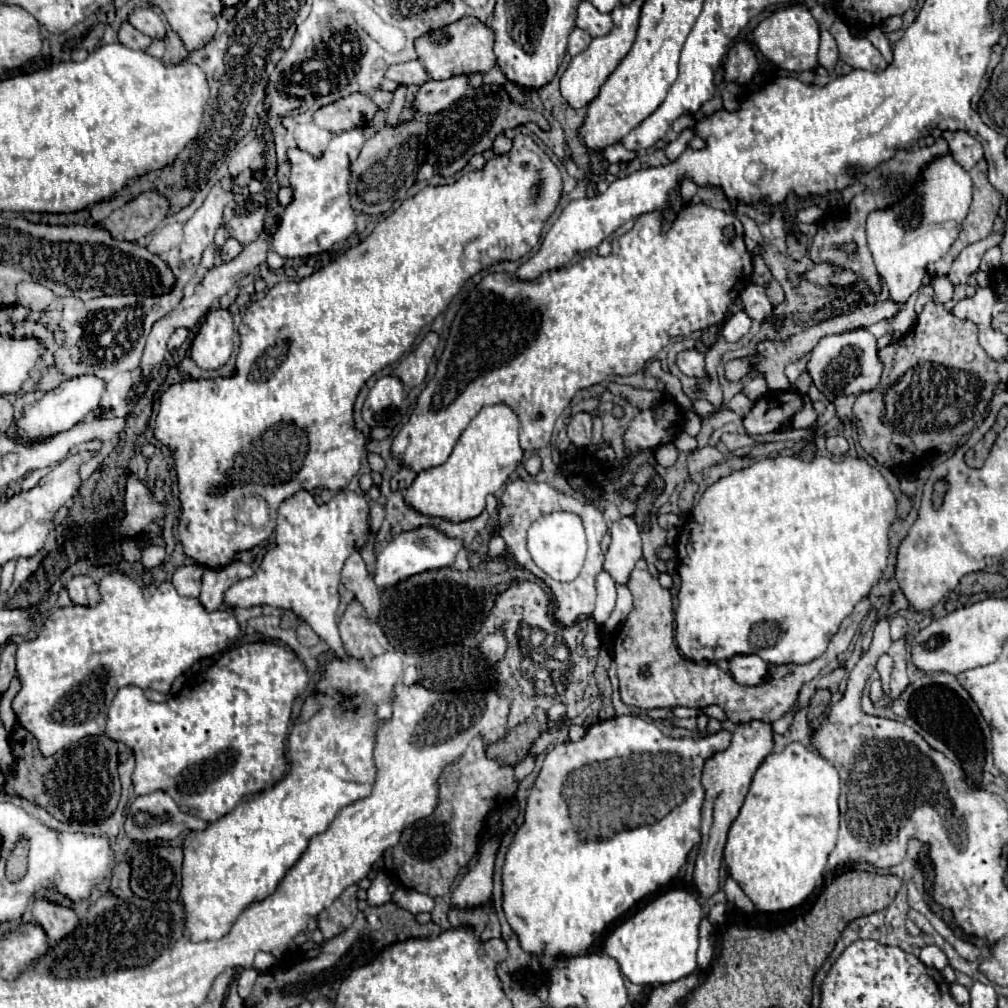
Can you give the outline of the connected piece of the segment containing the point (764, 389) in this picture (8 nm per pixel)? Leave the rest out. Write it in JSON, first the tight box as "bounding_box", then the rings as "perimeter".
{"bounding_box":[745,378,768,400],"perimeter":[[[753,378],[747,386],[745,386],[745,394],[753,400],[757,400],[759,396],[765,396],[768,392],[768,387],[764,378]]]}

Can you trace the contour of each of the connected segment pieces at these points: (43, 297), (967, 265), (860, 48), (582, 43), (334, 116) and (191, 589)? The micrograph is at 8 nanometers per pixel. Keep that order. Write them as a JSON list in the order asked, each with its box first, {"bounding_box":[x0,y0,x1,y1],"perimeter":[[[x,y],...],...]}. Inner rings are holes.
[{"bounding_box":[17,282,53,312],"perimeter":[[[19,282],[17,284],[17,304],[41,312],[45,310],[53,300],[53,292],[39,282]]]},{"bounding_box":[949,234,1001,286],"perimeter":[[[991,234],[989,240],[981,240],[981,242],[975,242],[971,246],[967,246],[953,262],[951,266],[951,272],[949,272],[949,280],[957,286],[957,284],[965,284],[967,278],[971,274],[975,274],[979,270],[979,262],[981,262],[981,256],[991,248],[991,246],[997,246],[1001,242],[1001,236],[999,234]]]},{"bounding_box":[831,22,887,70],"perimeter":[[[835,22],[831,34],[839,46],[841,60],[849,66],[861,70],[881,70],[887,66],[881,52],[865,36],[851,36],[843,22]]]},{"bounding_box":[567,28,591,56],"perimeter":[[[573,28],[573,32],[569,34],[567,52],[569,52],[571,56],[575,56],[575,54],[583,52],[583,50],[589,46],[589,42],[591,42],[591,36],[589,36],[585,30],[581,30],[581,28]]]},{"bounding_box":[313,94,377,132],"perimeter":[[[349,94],[335,104],[327,104],[313,114],[313,122],[329,132],[343,132],[353,126],[361,126],[365,120],[371,122],[377,112],[369,94]]]},{"bounding_box":[173,564,203,596],"perimeter":[[[187,564],[181,566],[173,574],[173,584],[181,596],[199,596],[201,592],[201,576],[203,576],[203,566],[199,564]]]}]

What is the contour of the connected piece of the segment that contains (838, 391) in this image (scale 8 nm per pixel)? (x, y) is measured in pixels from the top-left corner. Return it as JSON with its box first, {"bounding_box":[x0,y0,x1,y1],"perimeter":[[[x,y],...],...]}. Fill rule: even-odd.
{"bounding_box":[807,328,883,398],"perimeter":[[[855,328],[855,330],[843,332],[843,334],[823,336],[821,342],[811,352],[807,370],[813,378],[813,384],[827,398],[869,392],[871,388],[875,388],[879,384],[879,378],[883,372],[883,362],[879,360],[877,338],[869,332],[869,328]]]}

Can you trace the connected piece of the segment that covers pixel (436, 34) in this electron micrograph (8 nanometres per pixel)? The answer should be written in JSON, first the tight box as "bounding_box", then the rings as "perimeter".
{"bounding_box":[415,16,497,80],"perimeter":[[[463,16],[453,24],[423,34],[415,40],[415,50],[433,80],[447,80],[459,74],[487,72],[497,60],[493,54],[493,30],[479,22],[475,16]]]}

